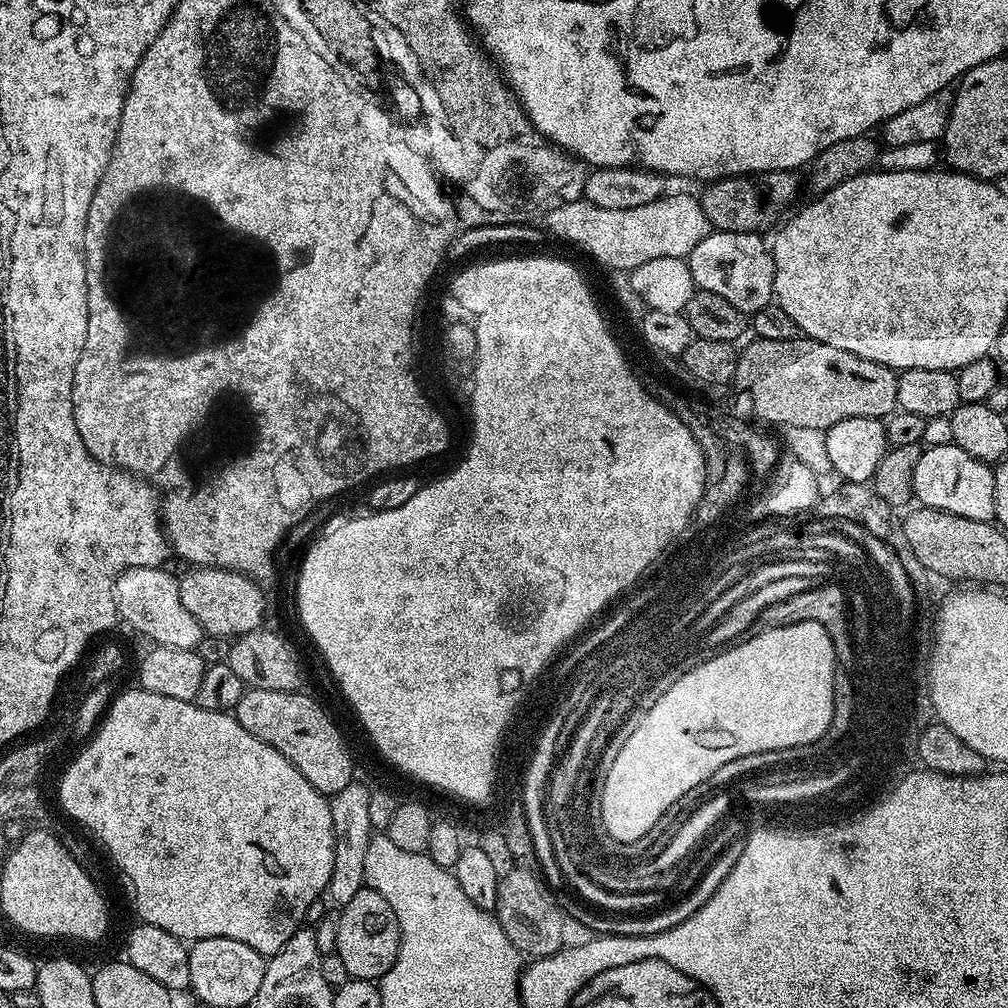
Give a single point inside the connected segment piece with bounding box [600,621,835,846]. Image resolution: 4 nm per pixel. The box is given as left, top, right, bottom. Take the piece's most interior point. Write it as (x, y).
(776, 690)

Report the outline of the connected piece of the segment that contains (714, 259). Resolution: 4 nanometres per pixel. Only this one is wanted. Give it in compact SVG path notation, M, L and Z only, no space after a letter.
M712 230L702 238L686 261L695 287L702 292L718 294L738 306L738 310L751 314L762 310L774 300L774 258L771 247L764 244L765 237L755 232L718 232Z

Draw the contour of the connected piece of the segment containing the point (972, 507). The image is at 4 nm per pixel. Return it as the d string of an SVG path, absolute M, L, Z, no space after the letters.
M953 443L925 447L921 451L918 466L914 466L912 494L923 507L946 510L962 518L991 521L996 514L992 468L981 460L975 460L973 456L966 454L966 450Z

